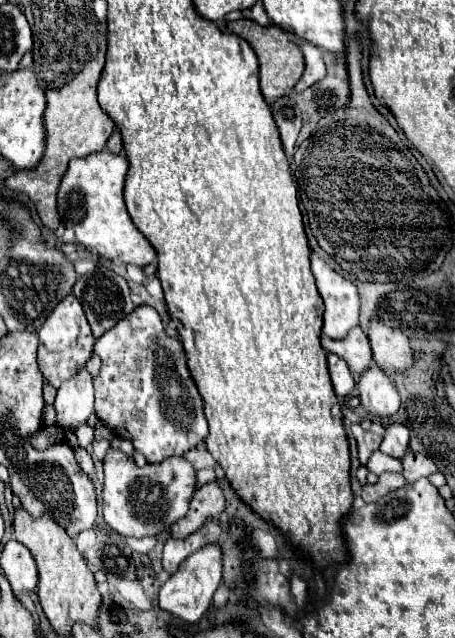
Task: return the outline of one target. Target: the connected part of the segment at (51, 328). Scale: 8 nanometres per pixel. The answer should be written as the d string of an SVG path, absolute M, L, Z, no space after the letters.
M67 295L47 317L47 321L41 325L39 329L39 369L43 373L43 377L53 385L59 387L63 381L67 381L67 377L75 375L75 369L87 361L93 353L93 343L95 337L89 329L85 311L81 307L79 301L75 301L73 295Z

